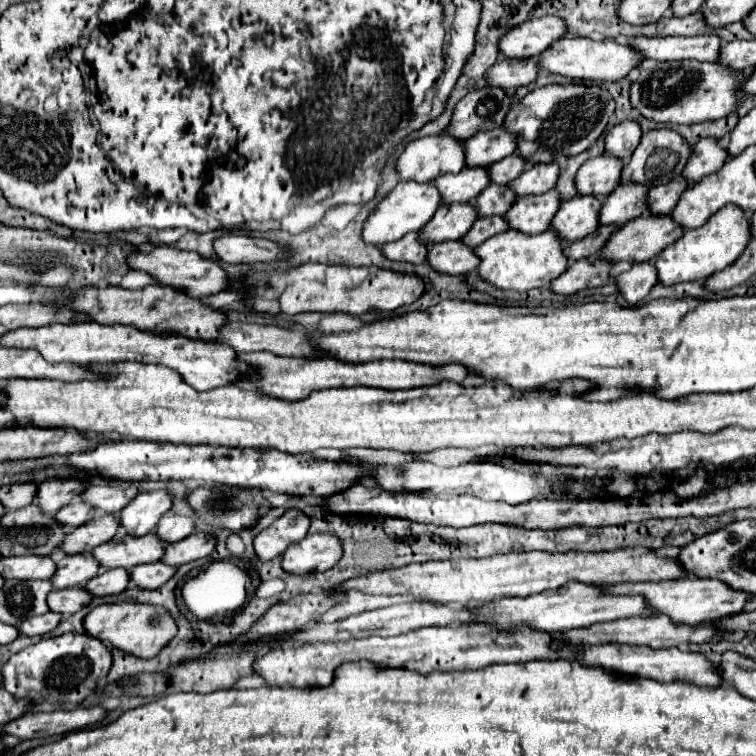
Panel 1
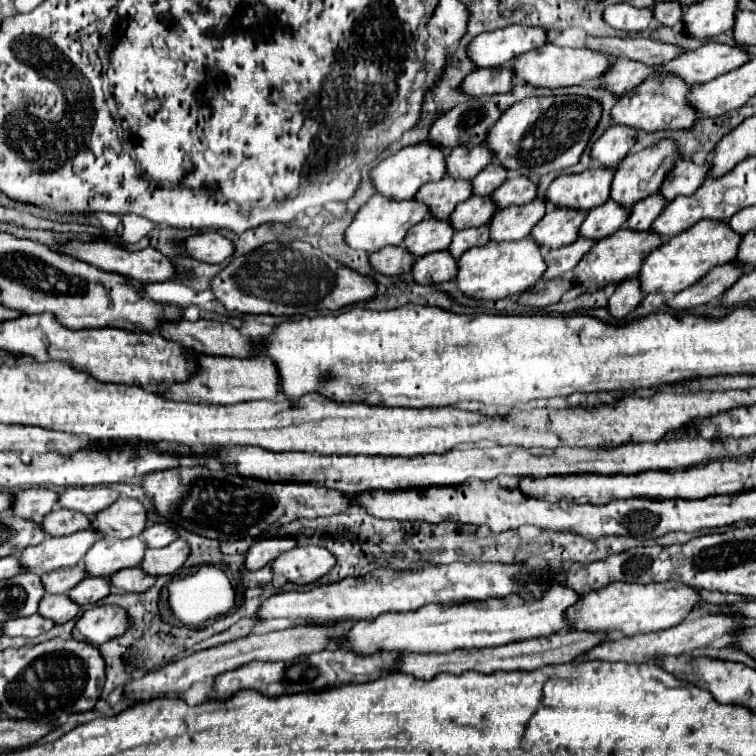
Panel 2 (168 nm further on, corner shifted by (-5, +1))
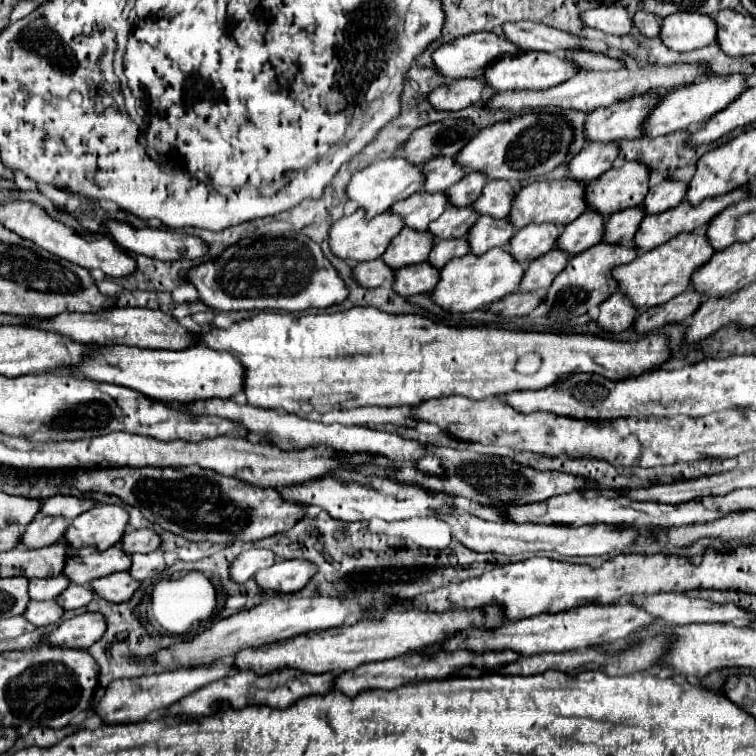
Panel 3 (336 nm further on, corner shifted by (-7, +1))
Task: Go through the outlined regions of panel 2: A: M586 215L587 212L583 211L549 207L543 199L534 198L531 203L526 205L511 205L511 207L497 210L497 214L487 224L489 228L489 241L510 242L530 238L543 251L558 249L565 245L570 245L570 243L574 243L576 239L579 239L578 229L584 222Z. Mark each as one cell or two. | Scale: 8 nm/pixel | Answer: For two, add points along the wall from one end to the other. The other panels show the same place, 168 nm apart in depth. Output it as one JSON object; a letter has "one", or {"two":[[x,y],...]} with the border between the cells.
{"A":{"two":[[548,206],[544,214],[529,231],[529,237]]}}

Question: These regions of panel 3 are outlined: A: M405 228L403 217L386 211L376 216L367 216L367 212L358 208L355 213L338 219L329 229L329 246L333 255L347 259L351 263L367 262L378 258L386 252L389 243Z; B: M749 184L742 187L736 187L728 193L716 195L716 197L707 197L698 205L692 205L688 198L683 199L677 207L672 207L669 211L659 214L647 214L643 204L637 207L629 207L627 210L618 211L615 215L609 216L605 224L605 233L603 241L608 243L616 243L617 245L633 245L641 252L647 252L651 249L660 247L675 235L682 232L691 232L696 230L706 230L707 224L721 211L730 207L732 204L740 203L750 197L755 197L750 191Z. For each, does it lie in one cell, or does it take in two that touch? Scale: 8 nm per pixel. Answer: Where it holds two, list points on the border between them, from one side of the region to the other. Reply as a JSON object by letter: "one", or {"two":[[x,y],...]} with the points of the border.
{"A":"one","B":{"two":[[647,215],[639,223],[633,237],[633,243]]}}

